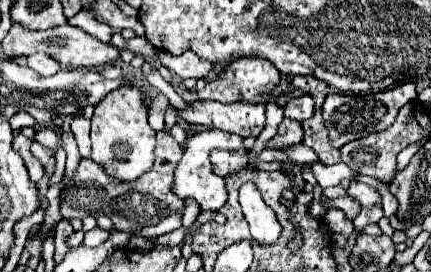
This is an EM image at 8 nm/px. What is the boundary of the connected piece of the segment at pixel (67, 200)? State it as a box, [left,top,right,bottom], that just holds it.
[62,130,186,232]

